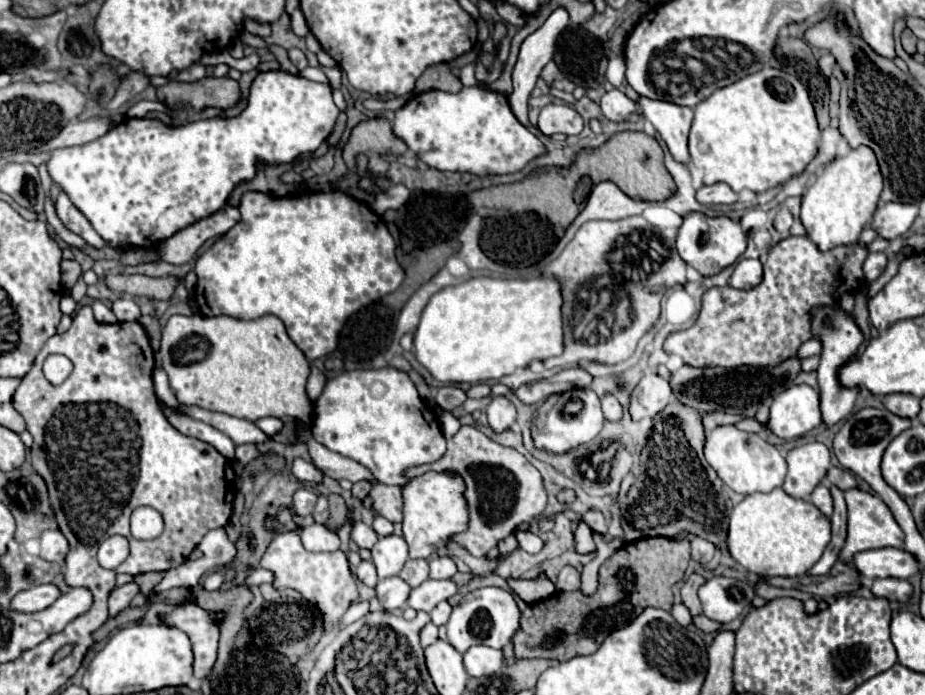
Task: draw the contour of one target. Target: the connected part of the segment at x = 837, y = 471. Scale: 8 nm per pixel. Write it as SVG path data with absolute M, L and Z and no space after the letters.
M831 467L831 469L827 471L825 483L835 485L835 487L839 487L841 491L847 491L847 489L851 489L851 487L859 487L859 483L853 479L853 475L851 475L847 469L841 469L841 467Z

